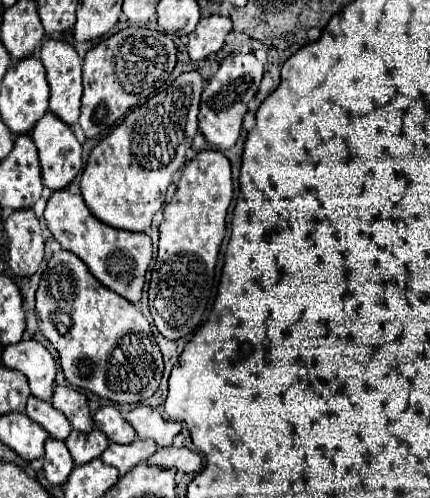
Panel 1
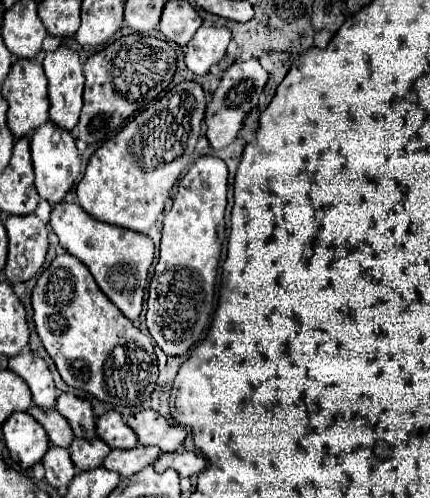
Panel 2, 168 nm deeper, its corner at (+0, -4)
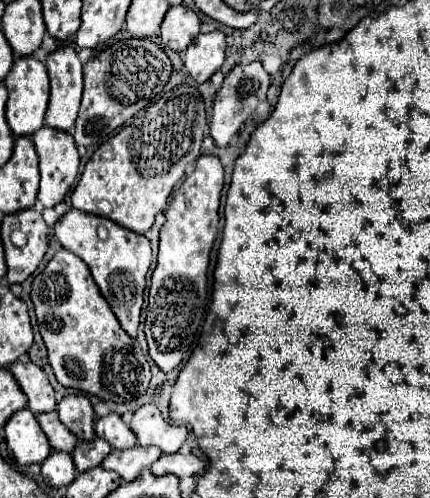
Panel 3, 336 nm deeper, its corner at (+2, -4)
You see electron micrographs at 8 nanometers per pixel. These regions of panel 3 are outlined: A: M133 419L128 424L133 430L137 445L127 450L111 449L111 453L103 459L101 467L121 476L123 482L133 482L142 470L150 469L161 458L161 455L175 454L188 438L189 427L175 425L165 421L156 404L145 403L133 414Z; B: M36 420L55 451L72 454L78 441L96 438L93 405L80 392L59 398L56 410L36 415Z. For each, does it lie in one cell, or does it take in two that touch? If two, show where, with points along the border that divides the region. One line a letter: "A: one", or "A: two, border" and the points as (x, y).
A: two, border (137, 445), (156, 445), (163, 454)
B: two, border (56, 410), (58, 419), (78, 440)

